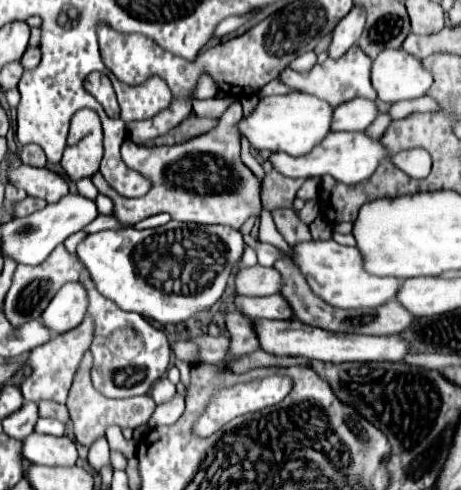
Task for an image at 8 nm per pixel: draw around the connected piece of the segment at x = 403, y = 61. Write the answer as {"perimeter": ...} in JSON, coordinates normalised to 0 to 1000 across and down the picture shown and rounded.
{"perimeter":[[[874,100],[826,104],[809,124],[805,165],[818,186],[818,202],[835,210],[913,198],[939,173],[939,157],[918,137],[913,120]]]}

